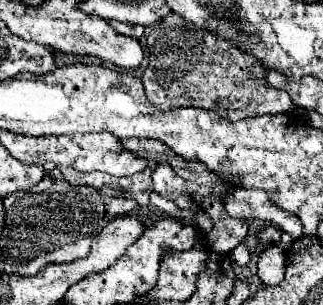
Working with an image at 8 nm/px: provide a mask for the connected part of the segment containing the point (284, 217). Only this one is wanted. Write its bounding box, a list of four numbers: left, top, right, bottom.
[225,187,303,240]

